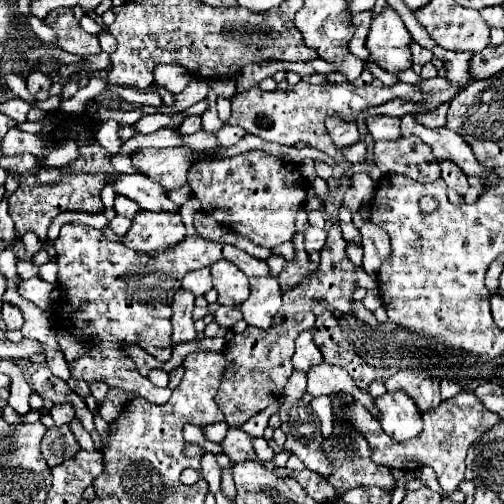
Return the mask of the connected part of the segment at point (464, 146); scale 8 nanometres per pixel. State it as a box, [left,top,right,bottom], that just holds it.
[401,114,499,188]

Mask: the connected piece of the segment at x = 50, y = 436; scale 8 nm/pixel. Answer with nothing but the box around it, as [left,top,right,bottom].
[41,426,81,466]

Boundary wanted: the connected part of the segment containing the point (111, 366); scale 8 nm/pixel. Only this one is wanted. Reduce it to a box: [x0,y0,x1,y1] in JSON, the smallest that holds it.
[53,224,269,386]

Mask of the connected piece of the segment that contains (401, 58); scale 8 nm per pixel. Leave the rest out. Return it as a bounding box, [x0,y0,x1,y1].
[367,6,413,74]

